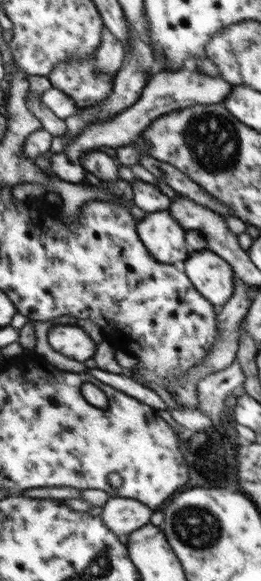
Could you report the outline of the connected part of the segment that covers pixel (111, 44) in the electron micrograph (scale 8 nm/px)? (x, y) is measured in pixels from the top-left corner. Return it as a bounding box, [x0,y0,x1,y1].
[95,28,124,76]

